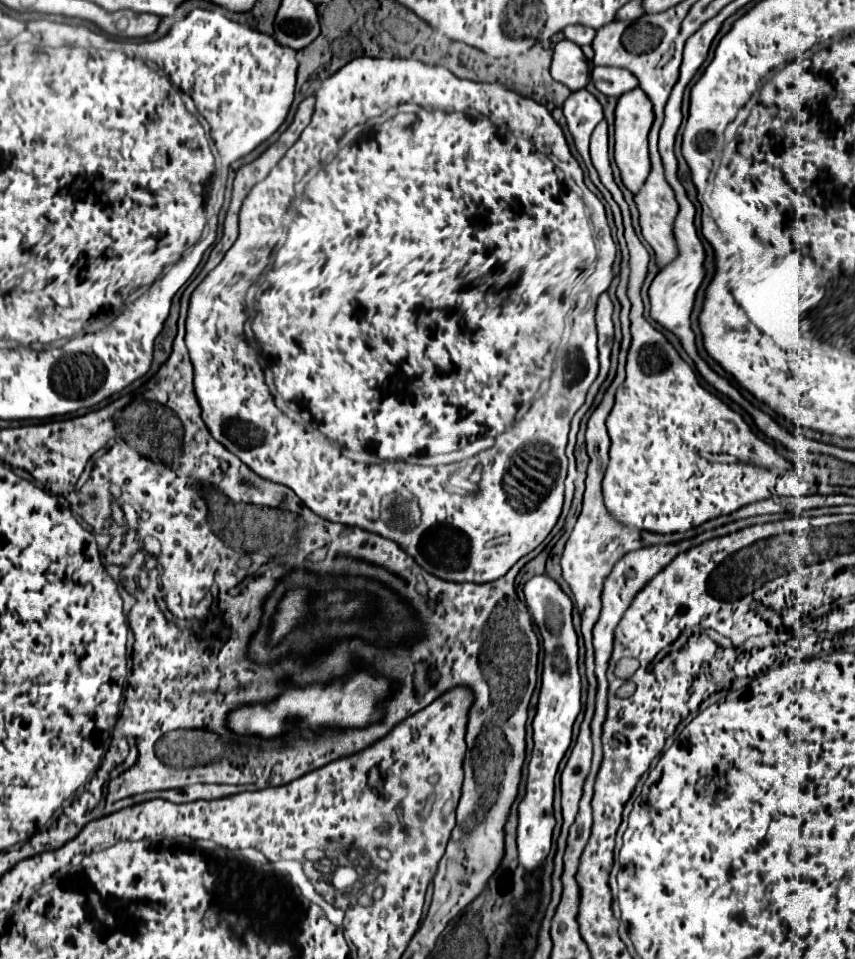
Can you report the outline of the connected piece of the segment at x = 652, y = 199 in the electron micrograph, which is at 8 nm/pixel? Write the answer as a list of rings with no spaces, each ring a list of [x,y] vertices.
[[[650,174],[648,180],[644,182],[644,186],[640,188],[640,192],[634,194],[634,202],[636,202],[638,212],[640,212],[642,236],[652,246],[652,250],[656,254],[658,268],[664,268],[678,254],[676,242],[674,242],[674,236],[672,236],[672,222],[678,214],[678,204],[676,204],[676,198],[674,198],[674,190],[668,186],[664,174]]]

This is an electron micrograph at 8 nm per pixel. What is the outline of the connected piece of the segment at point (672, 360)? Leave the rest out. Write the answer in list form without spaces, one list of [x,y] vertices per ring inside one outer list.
[[[602,120],[590,140],[590,156],[592,164],[600,174],[602,184],[608,188],[612,198],[622,210],[624,228],[626,228],[626,242],[630,248],[630,284],[628,284],[628,298],[632,302],[630,310],[630,332],[632,332],[632,344],[626,356],[626,380],[616,390],[616,400],[610,416],[606,420],[606,428],[612,440],[610,446],[610,464],[604,476],[604,502],[608,510],[618,518],[622,524],[630,524],[638,530],[648,532],[686,532],[694,526],[700,526],[702,522],[732,514],[740,506],[746,506],[750,502],[758,502],[770,496],[806,496],[816,494],[816,484],[808,484],[806,480],[791,480],[793,474],[792,464],[776,454],[776,450],[760,440],[750,426],[742,420],[738,412],[732,412],[726,402],[722,402],[716,394],[708,392],[698,384],[698,378],[694,370],[678,356],[678,352],[672,348],[672,344],[652,328],[648,320],[644,320],[644,306],[640,298],[640,288],[644,284],[650,254],[634,234],[632,222],[630,222],[630,210],[628,204],[622,198],[620,188],[614,182],[610,158],[608,158],[608,126],[606,120]]]

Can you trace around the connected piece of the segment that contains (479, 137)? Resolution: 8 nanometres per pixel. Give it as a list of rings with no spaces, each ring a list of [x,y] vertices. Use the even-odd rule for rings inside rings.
[[[362,56],[362,58],[354,58],[354,60],[352,60],[352,62],[348,62],[348,64],[346,64],[346,66],[344,66],[344,68],[340,68],[340,70],[338,70],[338,72],[336,72],[336,74],[334,74],[334,76],[330,76],[330,78],[326,78],[326,80],[324,80],[324,82],[322,82],[322,86],[320,86],[320,90],[318,90],[318,92],[316,92],[316,112],[314,112],[314,116],[312,116],[312,122],[310,122],[310,124],[308,124],[308,126],[306,126],[306,128],[304,128],[304,132],[302,132],[302,134],[300,134],[300,138],[298,138],[298,140],[296,140],[296,142],[294,142],[294,146],[292,146],[292,148],[290,148],[290,150],[288,150],[288,152],[286,152],[286,156],[284,156],[284,158],[282,158],[282,160],[280,160],[280,162],[278,162],[278,164],[276,164],[276,166],[275,166],[275,167],[274,167],[274,170],[272,170],[272,171],[271,171],[271,172],[270,172],[270,173],[269,173],[269,174],[268,174],[268,176],[267,176],[267,177],[266,177],[266,179],[265,179],[265,180],[263,180],[263,181],[262,181],[262,182],[260,182],[260,183],[258,183],[258,188],[254,188],[254,190],[252,190],[252,192],[250,192],[250,194],[248,194],[248,198],[246,198],[246,200],[244,200],[244,204],[242,204],[242,210],[240,210],[240,236],[238,236],[238,240],[236,240],[236,242],[234,242],[234,246],[232,246],[232,250],[228,250],[228,252],[226,252],[226,256],[224,256],[224,260],[222,260],[222,262],[220,262],[220,264],[218,264],[218,266],[216,266],[216,268],[214,268],[214,270],[212,270],[212,272],[210,272],[210,274],[208,274],[208,276],[206,276],[206,278],[204,278],[204,282],[202,282],[202,284],[200,284],[200,286],[198,286],[198,288],[196,288],[196,290],[194,290],[194,294],[192,294],[192,298],[190,298],[190,310],[188,310],[188,318],[186,318],[186,346],[188,346],[188,350],[190,350],[190,360],[192,360],[192,364],[194,364],[194,388],[196,388],[196,396],[198,396],[198,402],[200,402],[200,406],[202,406],[202,418],[204,418],[204,422],[206,422],[206,426],[208,426],[208,430],[210,430],[210,434],[212,434],[212,436],[214,436],[214,438],[216,438],[216,440],[218,440],[218,442],[222,442],[222,444],[224,444],[224,446],[226,446],[226,448],[228,448],[228,450],[230,450],[230,452],[232,452],[232,454],[236,454],[236,456],[238,456],[238,458],[240,458],[240,460],[242,460],[242,462],[244,462],[244,464],[246,464],[246,466],[248,466],[248,468],[252,468],[252,470],[254,470],[254,472],[256,472],[256,474],[260,474],[260,476],[262,476],[262,478],[268,478],[268,480],[272,480],[272,482],[278,482],[278,484],[284,484],[284,486],[288,486],[288,488],[292,488],[292,490],[294,490],[294,492],[296,492],[296,496],[298,496],[298,498],[300,498],[300,500],[302,500],[302,502],[304,502],[304,504],[306,504],[306,506],[308,506],[308,508],[310,508],[310,510],[312,510],[312,512],[316,512],[316,514],[318,514],[318,516],[322,516],[322,518],[326,518],[326,520],[330,520],[330,522],[338,522],[338,524],[344,524],[344,526],[356,526],[356,528],[362,528],[362,530],[368,530],[368,532],[372,532],[372,534],[378,534],[378,536],[382,536],[382,538],[388,538],[388,540],[392,540],[392,542],[396,542],[396,544],[398,544],[398,546],[400,546],[400,548],[402,548],[402,550],[404,550],[404,552],[406,552],[406,554],[408,554],[408,556],[412,556],[412,558],[414,558],[414,560],[416,560],[416,564],[418,564],[418,566],[422,566],[422,568],[424,568],[424,570],[428,570],[428,572],[430,572],[430,574],[434,574],[434,576],[438,576],[438,578],[444,578],[444,580],[448,580],[448,582],[476,582],[476,584],[486,584],[486,582],[492,582],[492,580],[498,580],[498,578],[502,578],[502,576],[504,576],[504,574],[506,574],[506,572],[508,572],[508,570],[510,570],[510,568],[512,568],[512,566],[514,566],[514,564],[516,564],[516,562],[518,562],[518,560],[520,560],[520,558],[522,558],[522,556],[526,556],[526,554],[528,554],[528,552],[532,552],[532,550],[534,550],[534,548],[536,548],[536,546],[538,546],[538,544],[540,544],[540,542],[542,542],[542,540],[544,540],[544,538],[546,538],[546,536],[548,536],[548,534],[550,534],[550,530],[552,530],[552,528],[554,528],[554,524],[556,524],[556,520],[558,520],[558,516],[560,516],[560,512],[562,512],[562,502],[564,502],[564,478],[566,478],[566,468],[568,468],[568,460],[566,460],[566,456],[564,456],[564,448],[566,448],[566,438],[568,438],[568,428],[570,428],[570,420],[572,420],[572,416],[574,416],[574,414],[576,414],[576,410],[578,410],[578,408],[580,408],[580,406],[582,406],[582,404],[584,404],[584,398],[586,398],[586,392],[588,392],[588,388],[590,388],[590,384],[592,384],[592,382],[594,382],[594,380],[596,380],[596,376],[598,376],[598,350],[596,350],[596,324],[594,324],[594,310],[596,310],[596,300],[598,300],[598,296],[600,296],[600,294],[602,294],[602,292],[606,292],[606,290],[608,290],[608,286],[610,286],[610,285],[611,285],[611,282],[612,282],[612,280],[613,280],[613,278],[614,278],[614,272],[613,272],[613,264],[614,264],[614,260],[615,260],[615,257],[616,257],[616,252],[617,252],[617,248],[616,248],[616,244],[615,244],[615,243],[614,243],[614,240],[613,240],[613,239],[612,239],[612,236],[610,236],[610,228],[608,228],[608,222],[606,222],[606,214],[604,214],[604,208],[602,208],[602,202],[600,202],[600,200],[598,200],[598,197],[597,197],[597,196],[596,196],[596,195],[595,195],[595,194],[594,194],[594,193],[593,193],[593,192],[591,192],[591,191],[590,191],[590,190],[589,190],[589,189],[588,189],[588,187],[587,187],[587,186],[586,186],[586,184],[585,184],[585,183],[584,183],[584,182],[583,182],[583,181],[584,181],[584,173],[583,173],[583,171],[582,171],[582,168],[580,168],[580,164],[578,164],[578,162],[576,162],[576,158],[574,158],[574,156],[572,156],[572,154],[571,154],[571,152],[570,152],[570,148],[569,148],[569,145],[568,145],[568,143],[567,143],[567,141],[566,141],[566,138],[565,138],[565,135],[564,135],[564,133],[563,133],[563,131],[562,131],[562,128],[560,128],[560,126],[558,126],[558,123],[557,123],[557,122],[556,122],[556,120],[554,120],[554,118],[552,118],[552,116],[550,116],[550,112],[548,112],[548,110],[546,110],[546,108],[544,108],[544,106],[542,106],[542,104],[538,104],[538,102],[534,102],[534,100],[532,100],[532,98],[526,98],[526,96],[520,96],[520,94],[518,94],[518,92],[514,92],[514,90],[510,90],[510,88],[504,88],[504,86],[502,86],[502,84],[480,84],[480,82],[470,82],[470,80],[462,80],[462,78],[456,78],[456,76],[452,76],[452,72],[450,72],[450,70],[448,70],[448,68],[444,68],[444,66],[428,66],[428,64],[425,64],[425,62],[418,62],[418,60],[416,60],[416,58],[414,58],[414,56],[412,56],[412,58],[392,58],[392,60],[388,60],[388,58],[368,58],[368,56]],[[406,103],[409,103],[409,104],[410,104],[410,103],[411,103],[411,104],[415,104],[415,105],[418,105],[418,106],[419,106],[419,108],[420,108],[420,109],[419,109],[419,111],[418,111],[418,112],[417,112],[417,113],[402,113],[402,114],[398,114],[398,116],[393,116],[393,109],[395,109],[395,106],[398,106],[398,104],[406,104]],[[376,116],[379,116],[379,123],[380,123],[380,124],[378,124],[378,126],[376,126],[376,128],[374,128],[374,132],[370,132],[370,134],[368,134],[368,136],[362,136],[362,138],[360,138],[360,140],[358,140],[358,144],[350,144],[350,146],[346,146],[346,148],[342,148],[342,150],[340,150],[340,152],[336,152],[336,150],[338,150],[338,148],[340,148],[340,140],[342,140],[342,138],[344,138],[344,134],[346,134],[346,132],[348,132],[348,130],[350,130],[350,128],[354,128],[354,126],[356,126],[356,124],[362,124],[362,122],[368,122],[368,120],[370,120],[370,118],[376,118]],[[450,178],[452,178],[452,190],[440,190],[440,186],[438,186],[438,184],[442,184],[442,186],[444,186],[444,184],[446,184],[446,182],[448,182],[448,180],[450,180]],[[288,210],[290,210],[290,212],[291,212],[291,213],[292,213],[292,214],[294,214],[294,216],[295,216],[295,220],[294,220],[294,224],[292,224],[292,226],[290,226],[290,230],[288,230],[288,240],[286,240],[286,244],[284,244],[284,246],[282,246],[282,248],[280,248],[280,244],[282,244],[282,242],[284,242],[284,234],[286,234],[286,212],[288,212]],[[272,254],[274,254],[274,270],[270,270],[270,272],[268,272],[268,276],[266,276],[266,280],[264,280],[264,282],[262,282],[262,286],[260,286],[260,292],[258,292],[258,316],[256,316],[256,320],[254,320],[254,322],[252,322],[252,330],[254,330],[254,332],[256,332],[256,336],[258,336],[258,342],[260,342],[260,346],[262,346],[262,352],[264,352],[264,354],[266,354],[266,356],[268,356],[268,358],[270,358],[270,368],[272,368],[272,372],[274,372],[274,382],[276,382],[276,388],[278,388],[278,394],[280,394],[280,396],[282,396],[282,398],[284,398],[284,400],[286,400],[286,404],[288,404],[288,406],[290,406],[290,408],[294,408],[294,410],[300,410],[300,412],[302,412],[302,414],[304,414],[304,418],[306,418],[306,416],[308,416],[308,422],[312,422],[312,424],[316,424],[316,428],[318,428],[318,432],[310,432],[310,430],[308,430],[308,426],[304,426],[304,424],[296,424],[296,422],[292,422],[292,420],[290,420],[290,418],[286,418],[286,416],[284,416],[284,414],[282,414],[282,412],[280,412],[280,410],[278,410],[278,408],[276,408],[276,404],[274,404],[274,396],[272,396],[272,392],[270,392],[270,390],[266,390],[266,382],[264,382],[264,372],[262,372],[262,366],[260,366],[260,362],[258,362],[258,354],[256,354],[256,350],[254,350],[254,348],[250,348],[250,346],[248,346],[248,342],[246,342],[246,338],[244,338],[244,322],[246,322],[246,306],[244,306],[244,294],[246,294],[246,290],[248,290],[248,288],[249,288],[249,287],[250,287],[250,285],[251,285],[251,283],[253,283],[253,282],[254,282],[254,281],[256,281],[256,280],[257,280],[257,279],[258,279],[258,278],[260,278],[260,276],[262,276],[262,274],[264,274],[264,271],[266,271],[266,270],[268,270],[268,269],[270,269],[270,268],[272,268]],[[492,270],[496,270],[496,274],[494,274],[494,276],[490,276],[490,272],[492,272]],[[556,334],[562,334],[562,338],[560,338],[560,342],[558,342],[558,348],[556,348],[556,360],[554,360],[554,362],[552,362],[552,378],[546,378],[546,380],[542,380],[542,384],[540,384],[540,378],[542,378],[542,376],[540,376],[540,372],[538,372],[538,370],[536,370],[536,372],[534,372],[534,370],[532,370],[532,366],[530,366],[530,364],[532,364],[532,362],[530,362],[530,360],[538,360],[538,362],[534,362],[534,364],[540,364],[540,360],[542,360],[542,358],[546,358],[546,354],[544,354],[544,352],[542,352],[542,342],[544,342],[544,344],[556,344]],[[484,434],[486,434],[486,436],[498,436],[498,434],[499,434],[499,438],[498,438],[498,440],[496,440],[496,439],[494,439],[494,438],[493,438],[493,437],[485,437],[485,438],[477,438],[477,439],[476,439],[476,440],[473,440],[473,441],[471,441],[471,442],[470,442],[470,436],[484,436]],[[336,444],[340,444],[340,446],[346,446],[346,448],[350,448],[350,450],[358,450],[358,452],[362,452],[362,450],[370,450],[370,448],[372,448],[372,450],[376,450],[376,448],[378,448],[378,450],[376,450],[376,452],[378,452],[378,454],[382,454],[382,456],[380,456],[380,460],[384,460],[384,462],[382,462],[382,464],[360,464],[360,462],[352,462],[352,460],[348,460],[348,458],[346,458],[346,456],[342,456],[342,454],[340,454],[340,448],[336,448]],[[458,446],[463,446],[463,447],[461,447],[461,448],[480,448],[480,447],[483,447],[483,449],[485,449],[485,450],[484,450],[484,462],[482,462],[482,466],[484,466],[484,470],[482,470],[482,480],[484,480],[484,488],[482,488],[482,494],[480,494],[480,496],[468,496],[468,494],[464,494],[464,492],[468,492],[468,490],[466,490],[466,486],[460,486],[460,484],[464,484],[464,482],[466,482],[466,476],[468,476],[468,474],[470,474],[470,468],[468,468],[468,466],[466,466],[466,468],[462,468],[462,472],[438,472],[438,468],[434,468],[434,466],[438,466],[438,465],[444,465],[444,464],[453,464],[453,463],[460,463],[460,462],[462,462],[462,461],[463,461],[463,460],[462,460],[462,459],[461,459],[461,448],[459,448],[459,449],[458,449],[458,450],[456,450],[456,448],[458,448]],[[412,454],[421,454],[421,455],[420,455],[420,456],[419,456],[419,455],[417,455],[417,456],[416,456],[416,457],[414,457],[414,460],[413,460],[413,461],[414,461],[414,463],[417,463],[417,464],[421,464],[421,465],[423,465],[423,464],[425,464],[425,465],[432,465],[432,466],[428,466],[428,468],[422,468],[422,466],[416,466],[416,464],[411,464],[411,456],[412,456]],[[486,464],[492,464],[492,466],[494,466],[494,464],[504,464],[504,476],[502,476],[502,468],[500,468],[500,470],[498,470],[498,468],[494,468],[494,470],[488,470],[488,468],[486,468]],[[400,492],[402,492],[402,506],[394,506],[394,500],[392,500],[392,502],[388,502],[388,504],[390,504],[390,506],[388,506],[388,526],[384,526],[384,520],[382,520],[382,518],[380,518],[380,514],[382,514],[382,512],[380,512],[380,504],[382,504],[382,498],[384,498],[384,496],[394,496],[394,494],[398,494],[398,496],[400,496]],[[412,500],[416,500],[416,504],[418,504],[418,508],[420,508],[420,524],[418,524],[418,526],[416,526],[416,528],[414,528],[414,526],[400,526],[400,524],[414,524],[414,518],[412,518],[412,510],[410,510],[410,508],[414,508],[414,502],[412,502]]]

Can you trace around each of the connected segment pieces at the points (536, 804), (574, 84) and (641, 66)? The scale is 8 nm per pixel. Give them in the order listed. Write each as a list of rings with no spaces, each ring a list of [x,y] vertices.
[[[546,574],[530,578],[524,586],[524,596],[532,620],[540,628],[542,646],[544,646],[542,688],[540,688],[538,710],[532,722],[534,750],[532,750],[532,760],[528,764],[526,796],[518,806],[518,854],[526,872],[534,872],[544,864],[552,844],[552,830],[556,824],[552,814],[554,776],[558,772],[560,760],[564,758],[570,746],[572,724],[580,712],[580,674],[578,674],[578,638],[572,626],[572,600]]]
[[[560,40],[554,46],[554,58],[552,58],[550,72],[554,80],[566,84],[572,92],[582,90],[590,82],[588,60],[584,58],[582,50],[570,40]]]
[[[666,10],[660,14],[646,14],[646,16],[630,22],[628,26],[626,26],[626,22],[614,20],[596,32],[596,36],[592,40],[592,48],[594,48],[593,64],[628,68],[640,80],[640,88],[652,100],[656,120],[654,120],[654,130],[648,136],[650,156],[654,162],[660,162],[656,132],[664,122],[664,106],[666,106],[672,86],[678,80],[678,68],[682,62],[682,40],[680,40],[680,30],[676,34],[672,32],[672,10]]]

